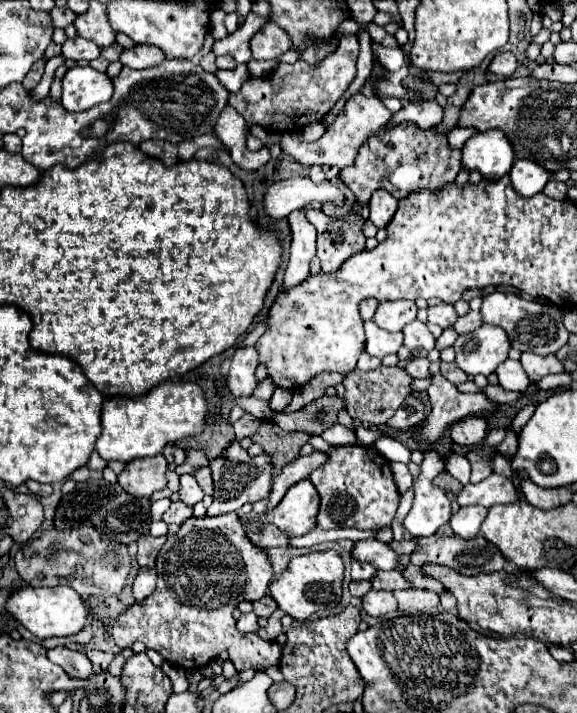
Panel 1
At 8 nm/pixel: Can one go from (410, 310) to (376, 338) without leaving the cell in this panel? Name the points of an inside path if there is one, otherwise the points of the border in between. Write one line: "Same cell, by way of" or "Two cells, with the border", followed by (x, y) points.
Two cells, with the border (372, 320), (373, 322), (375, 322), (375, 324), (377, 324), (377, 326), (379, 326), (379, 328), (382, 328), (387, 332), (402, 332)

